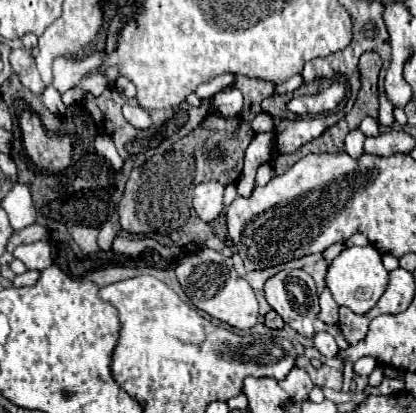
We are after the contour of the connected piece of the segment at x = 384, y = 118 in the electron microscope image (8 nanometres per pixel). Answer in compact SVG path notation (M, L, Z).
M379 86L379 102L381 102L381 106L379 106L379 124L381 126L393 126L393 122L395 122L395 118L393 118L393 104L387 100L387 94L385 94L385 90L383 90L383 86Z

